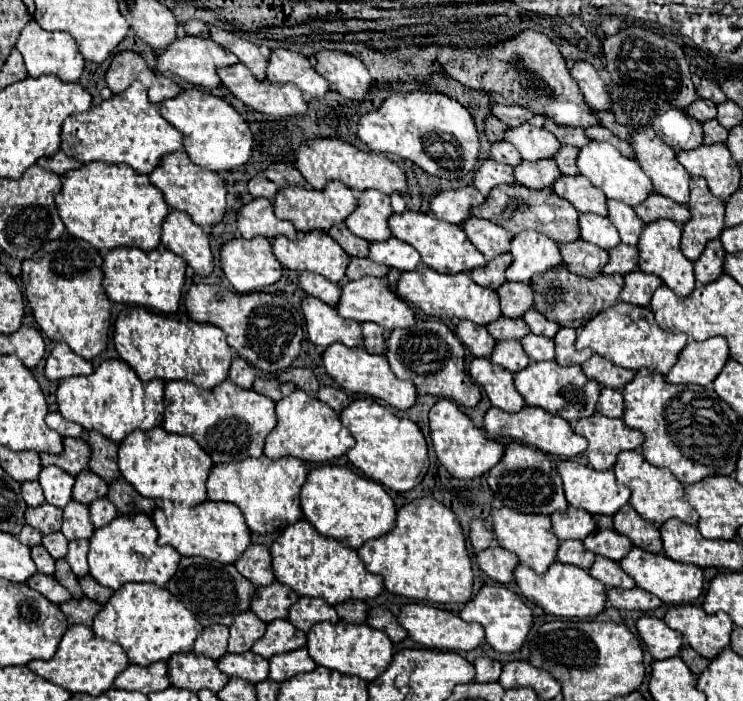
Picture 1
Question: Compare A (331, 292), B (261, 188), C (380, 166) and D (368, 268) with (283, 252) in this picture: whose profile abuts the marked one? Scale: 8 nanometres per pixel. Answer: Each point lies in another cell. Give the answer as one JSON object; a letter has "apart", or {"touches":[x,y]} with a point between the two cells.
{"A":{"touches":[320,274]},"B":"apart","C":"apart","D":{"touches":[347,266]}}

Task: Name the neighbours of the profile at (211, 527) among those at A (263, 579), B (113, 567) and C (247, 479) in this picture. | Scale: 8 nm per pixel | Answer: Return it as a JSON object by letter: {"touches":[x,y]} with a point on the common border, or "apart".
{"A":{"touches":[241,554]},"B":{"touches":[164,544]},"C":{"touches":[237,507]}}

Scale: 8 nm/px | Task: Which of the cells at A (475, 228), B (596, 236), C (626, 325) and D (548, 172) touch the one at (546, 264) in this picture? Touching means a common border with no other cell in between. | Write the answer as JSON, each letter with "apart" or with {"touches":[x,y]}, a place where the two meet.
{"A":{"touches":[510,243]},"B":"apart","C":"apart","D":"apart"}

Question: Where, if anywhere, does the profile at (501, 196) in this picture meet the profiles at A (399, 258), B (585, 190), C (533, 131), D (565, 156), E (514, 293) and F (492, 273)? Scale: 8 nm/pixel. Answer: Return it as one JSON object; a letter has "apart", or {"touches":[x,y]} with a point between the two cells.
{"A":"apart","B":{"touches":[566,200]},"C":"apart","D":"apart","E":"apart","F":"apart"}

